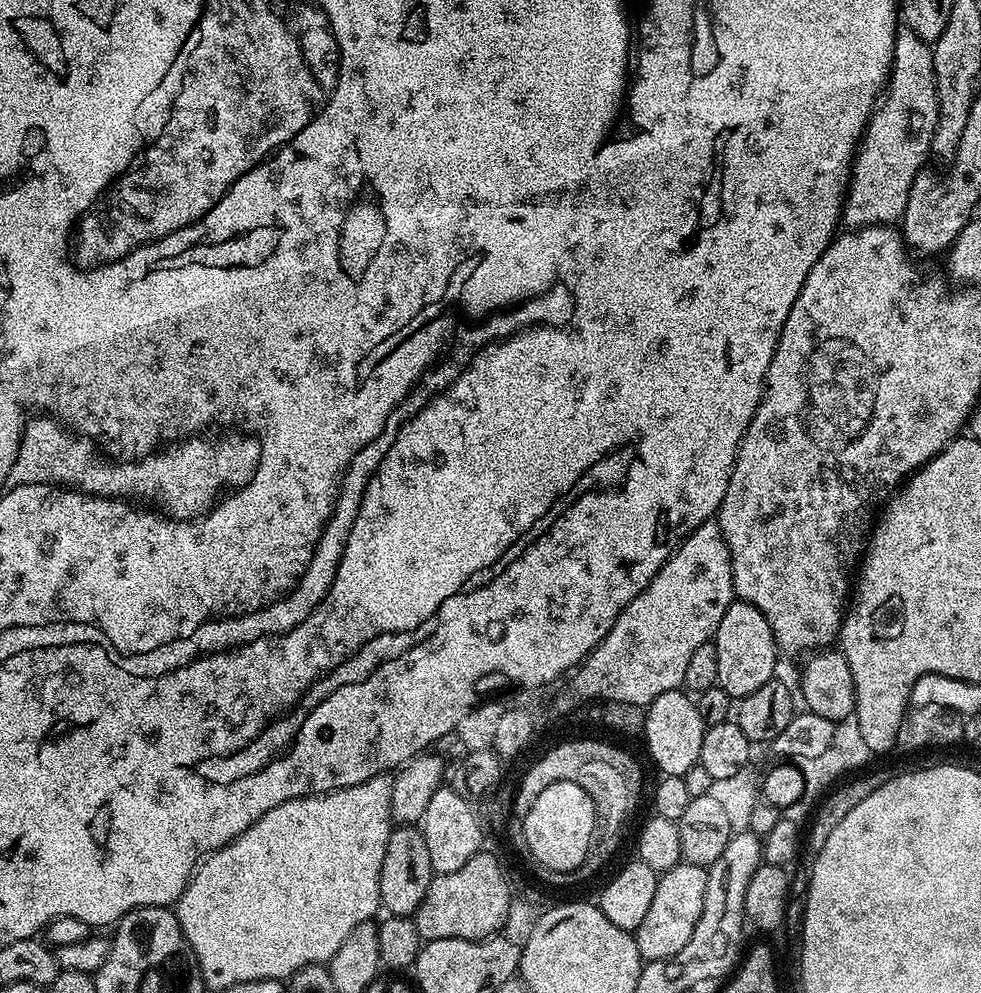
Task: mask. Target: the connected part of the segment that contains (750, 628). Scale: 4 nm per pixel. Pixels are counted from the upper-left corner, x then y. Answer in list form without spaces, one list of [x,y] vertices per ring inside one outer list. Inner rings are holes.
[[[736,598],[732,605],[722,614],[718,630],[714,637],[718,654],[718,678],[716,684],[726,690],[733,701],[740,701],[746,694],[754,694],[758,686],[766,686],[777,675],[776,656],[778,649],[776,639],[770,630],[768,619],[750,602]]]

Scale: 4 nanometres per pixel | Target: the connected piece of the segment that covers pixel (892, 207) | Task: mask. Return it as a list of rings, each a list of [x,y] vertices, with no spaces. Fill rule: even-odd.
[[[907,30],[897,31],[892,75],[882,93],[882,99],[877,103],[872,117],[868,120],[868,125],[864,128],[864,135],[860,137],[848,190],[844,197],[842,220],[849,229],[865,228],[871,224],[891,225],[903,217],[910,186],[917,173],[925,167],[924,155],[926,157],[929,155],[937,122],[938,102],[934,82],[934,62],[929,41],[918,38],[913,32]]]

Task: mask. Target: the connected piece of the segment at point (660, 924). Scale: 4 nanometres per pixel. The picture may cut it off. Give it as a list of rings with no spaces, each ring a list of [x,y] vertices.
[[[681,862],[657,879],[654,902],[650,902],[650,910],[646,910],[646,918],[642,918],[642,926],[638,926],[634,933],[636,945],[645,961],[670,958],[690,942],[690,934],[694,934],[694,926],[698,926],[698,918],[702,914],[707,877],[705,869]]]

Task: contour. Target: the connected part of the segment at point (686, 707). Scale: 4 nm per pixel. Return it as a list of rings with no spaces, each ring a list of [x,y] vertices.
[[[687,691],[667,692],[658,694],[658,698],[647,705],[642,740],[648,743],[648,752],[663,775],[684,776],[690,766],[700,762],[705,727],[702,714],[698,714],[696,709],[695,699]]]

